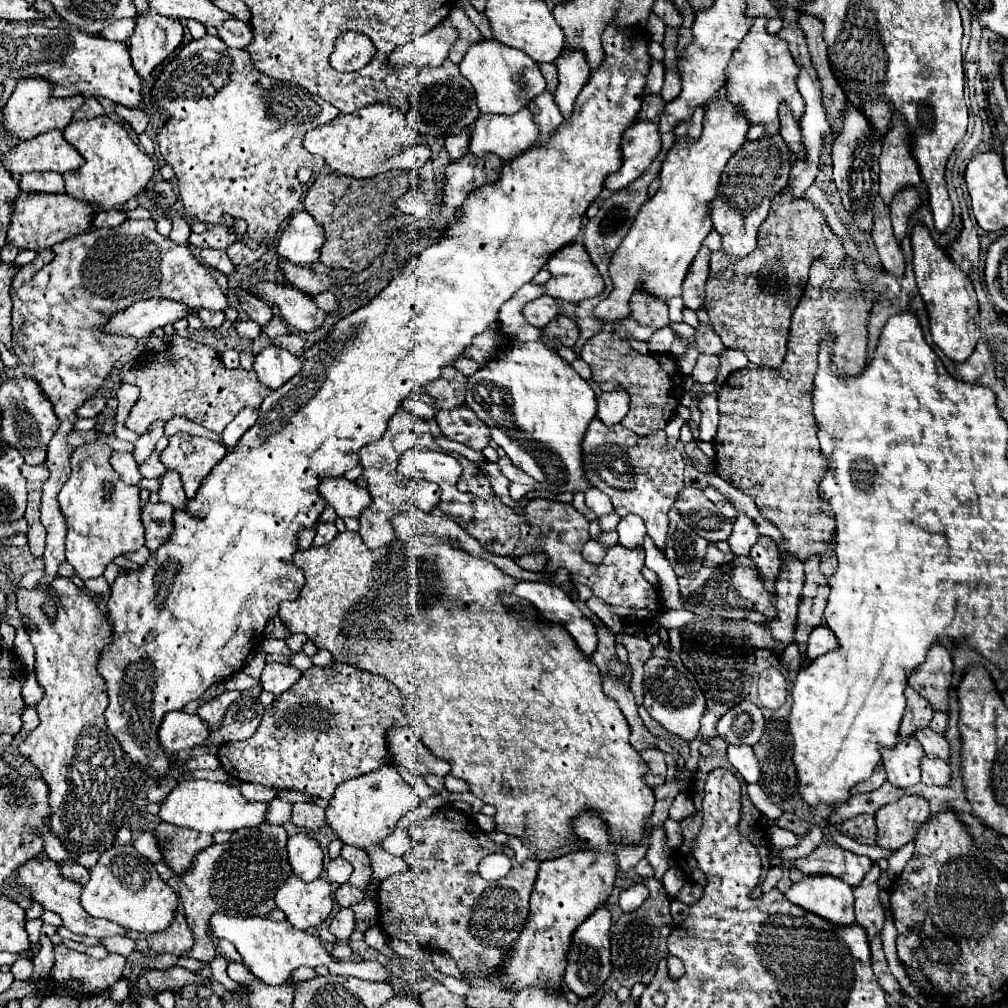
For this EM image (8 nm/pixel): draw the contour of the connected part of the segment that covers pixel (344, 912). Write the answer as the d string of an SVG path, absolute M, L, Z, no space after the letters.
M342 908L330 922L328 930L338 938L338 940L348 940L350 934L354 932L354 914L350 908Z

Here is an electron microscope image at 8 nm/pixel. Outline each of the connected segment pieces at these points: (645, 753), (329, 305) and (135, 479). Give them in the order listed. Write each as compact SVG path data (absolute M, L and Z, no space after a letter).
M642 750L640 752L642 760L648 764L648 774L646 774L646 784L650 788L664 784L666 780L666 762L664 754L660 750Z
M320 292L318 296L314 296L314 302L324 310L324 312L332 312L336 308L336 298L330 292Z
M112 452L110 464L120 474L122 482L138 484L142 480L142 476L138 472L138 464L134 462L134 456L130 452Z

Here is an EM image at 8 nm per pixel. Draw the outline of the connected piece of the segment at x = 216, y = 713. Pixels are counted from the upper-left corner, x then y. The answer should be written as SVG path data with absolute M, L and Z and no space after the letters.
M234 690L234 692L224 692L222 696L218 696L218 698L210 700L210 702L206 702L204 706L200 706L200 708L198 708L198 716L200 716L204 722L208 722L212 730L218 730L222 716L226 714L228 706L230 706L238 696L240 696L240 692L236 692L236 690Z

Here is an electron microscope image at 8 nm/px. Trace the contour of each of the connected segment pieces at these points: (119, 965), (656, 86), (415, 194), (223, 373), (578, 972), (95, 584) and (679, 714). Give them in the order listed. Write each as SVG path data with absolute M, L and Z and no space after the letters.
M64 944L54 948L56 964L50 978L56 984L66 984L70 980L82 982L84 990L108 990L112 984L122 980L126 958L118 954L108 954L106 960L96 960L92 956L74 952Z
M652 60L648 76L646 76L644 94L658 94L662 88L662 82L664 82L664 66L662 66L662 62Z
M410 190L406 192L402 198L394 200L394 206L402 212L416 212L416 218L424 218L428 216L428 212L432 210L432 204L426 200L426 196L418 190Z
M178 334L168 338L166 350L140 354L136 360L126 362L118 370L118 378L140 388L140 398L124 424L136 434L144 434L156 420L168 422L174 416L184 416L220 434L242 408L260 408L262 400L272 392L258 382L252 370L228 370L216 350Z
M598 908L584 924L578 926L572 938L572 946L568 952L568 966L564 974L564 986L574 992L580 1000L594 996L610 976L610 912L606 908Z
M104 576L94 578L94 580L88 580L88 582L86 582L86 588L92 590L92 592L102 592L102 594L108 594L108 592L110 592L110 584L106 582Z
M650 658L644 664L644 708L670 734L676 734L678 738L690 742L698 734L706 702L696 678L692 676L692 672L688 672L688 668L668 658Z

